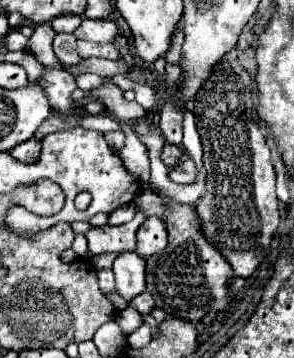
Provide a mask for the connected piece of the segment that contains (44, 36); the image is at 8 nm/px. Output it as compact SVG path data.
M50 23L34 25L34 35L28 39L28 51L44 65L44 67L56 67L62 69L58 57L52 51L52 39L56 31L50 27Z

